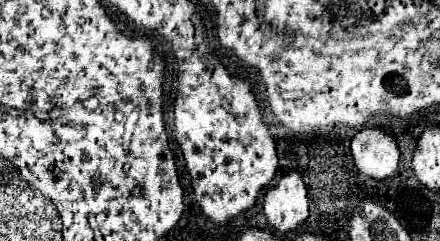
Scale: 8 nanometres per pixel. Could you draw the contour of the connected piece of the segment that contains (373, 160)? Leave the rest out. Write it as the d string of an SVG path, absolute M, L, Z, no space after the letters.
M375 124L363 126L351 140L353 164L359 174L373 182L393 178L399 164L399 148L393 136Z

